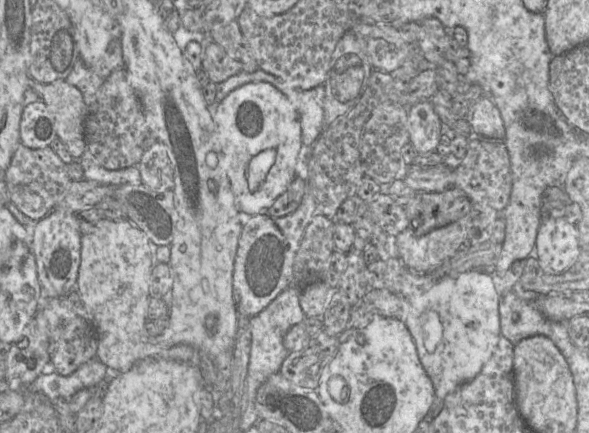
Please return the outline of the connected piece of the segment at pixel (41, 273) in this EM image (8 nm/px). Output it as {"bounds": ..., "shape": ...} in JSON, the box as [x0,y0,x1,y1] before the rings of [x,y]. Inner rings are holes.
{"bounds":[32,207,81,298],"shape":[[[55,207],[35,222],[32,249],[38,280],[47,298],[65,297],[74,290],[81,262],[81,238],[75,212],[68,209]]]}

